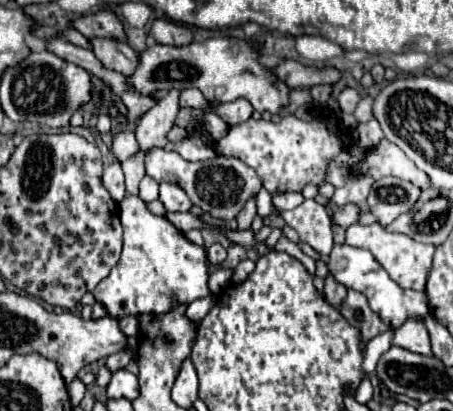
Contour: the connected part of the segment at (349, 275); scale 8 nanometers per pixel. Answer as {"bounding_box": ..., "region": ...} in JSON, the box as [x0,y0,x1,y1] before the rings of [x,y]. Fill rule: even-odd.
{"bounding_box":[327,244,429,328],"region":[[[335,244],[331,254],[329,254],[327,268],[329,268],[329,272],[333,274],[333,278],[339,284],[343,284],[345,288],[351,288],[351,290],[357,290],[357,292],[365,294],[369,304],[371,304],[371,308],[375,308],[375,312],[383,320],[389,320],[389,324],[393,324],[393,328],[401,326],[409,316],[425,318],[429,314],[429,304],[427,304],[425,292],[413,292],[413,290],[399,288],[389,278],[389,274],[381,268],[381,264],[377,264],[377,260],[373,258],[371,252],[365,252],[361,248],[353,248],[349,244]]]}

